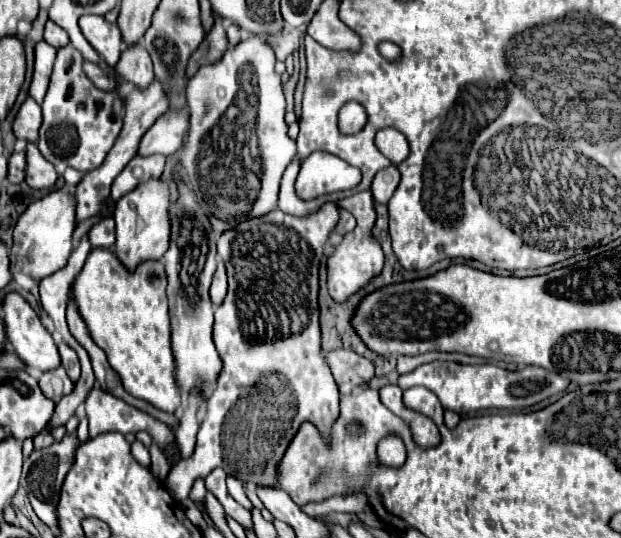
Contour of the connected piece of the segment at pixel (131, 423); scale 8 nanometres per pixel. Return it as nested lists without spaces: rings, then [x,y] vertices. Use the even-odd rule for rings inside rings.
[[[94,386],[86,398],[86,416],[90,422],[90,440],[104,432],[136,434],[140,430],[147,430],[159,447],[175,440],[174,432],[166,424],[136,410],[134,406],[128,406],[124,400],[100,390],[100,386]]]

